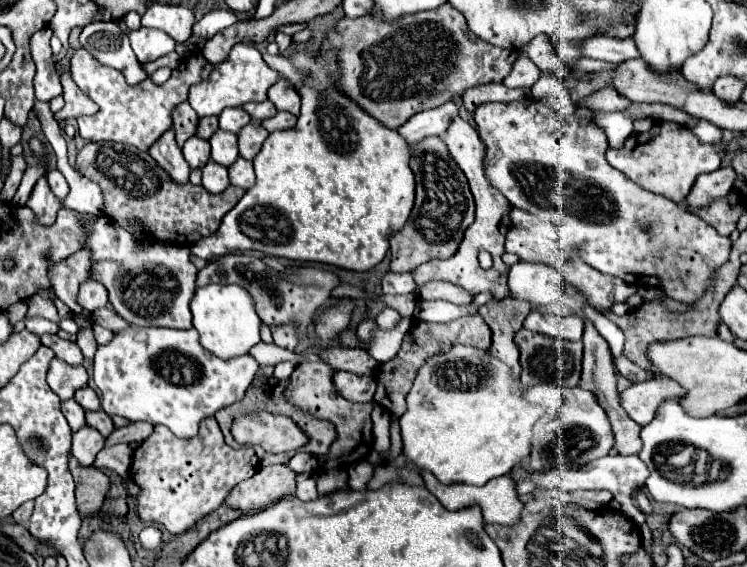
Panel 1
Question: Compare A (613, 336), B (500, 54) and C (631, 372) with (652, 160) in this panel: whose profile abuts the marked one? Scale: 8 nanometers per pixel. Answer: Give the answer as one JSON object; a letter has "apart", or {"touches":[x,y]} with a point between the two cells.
{"A":"apart","B":"apart","C":"apart"}

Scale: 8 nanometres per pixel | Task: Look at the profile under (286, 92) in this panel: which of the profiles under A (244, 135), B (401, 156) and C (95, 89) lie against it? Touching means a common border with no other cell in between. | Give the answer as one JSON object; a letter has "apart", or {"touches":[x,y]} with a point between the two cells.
{"A":"apart","B":{"touches":[295,91]},"C":"apart"}

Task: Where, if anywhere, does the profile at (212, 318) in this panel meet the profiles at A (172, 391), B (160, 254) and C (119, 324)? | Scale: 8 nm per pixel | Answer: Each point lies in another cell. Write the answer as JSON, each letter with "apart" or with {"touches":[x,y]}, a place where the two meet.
{"A":{"touches":[212,351]},"B":{"touches":[190,309]},"C":"apart"}

